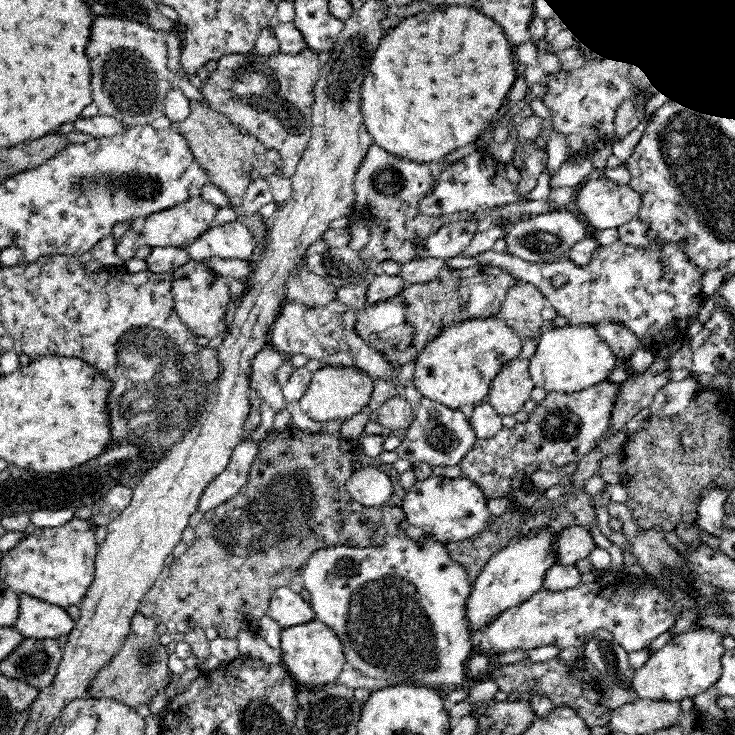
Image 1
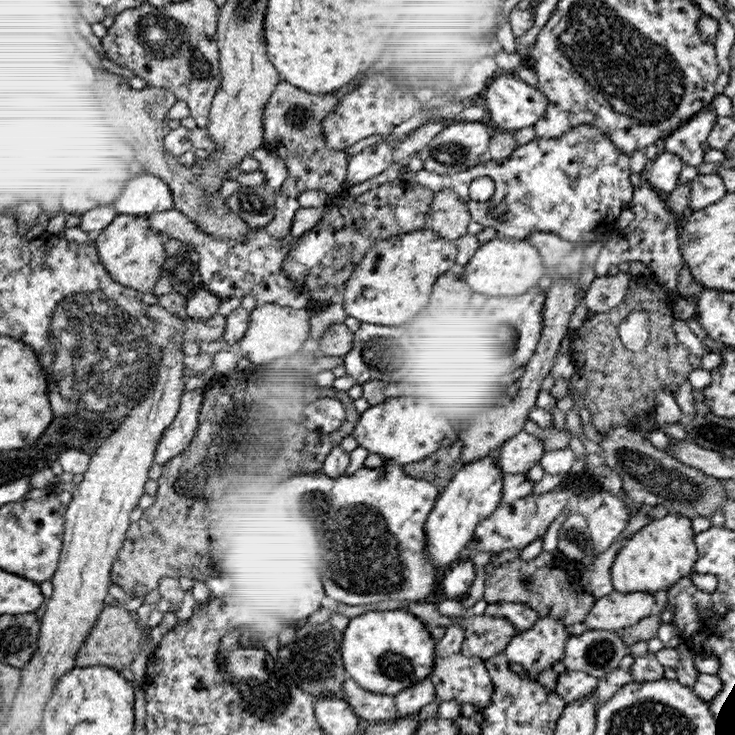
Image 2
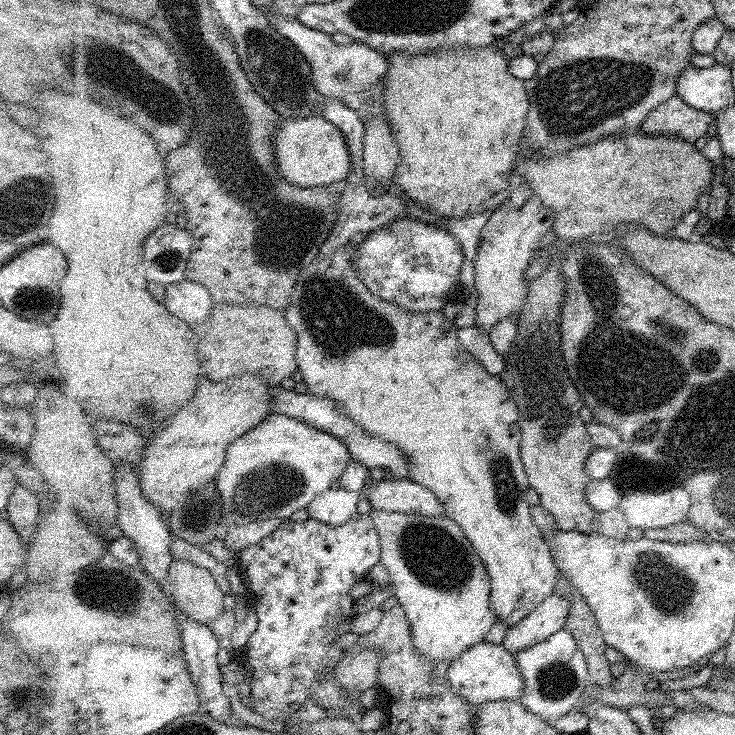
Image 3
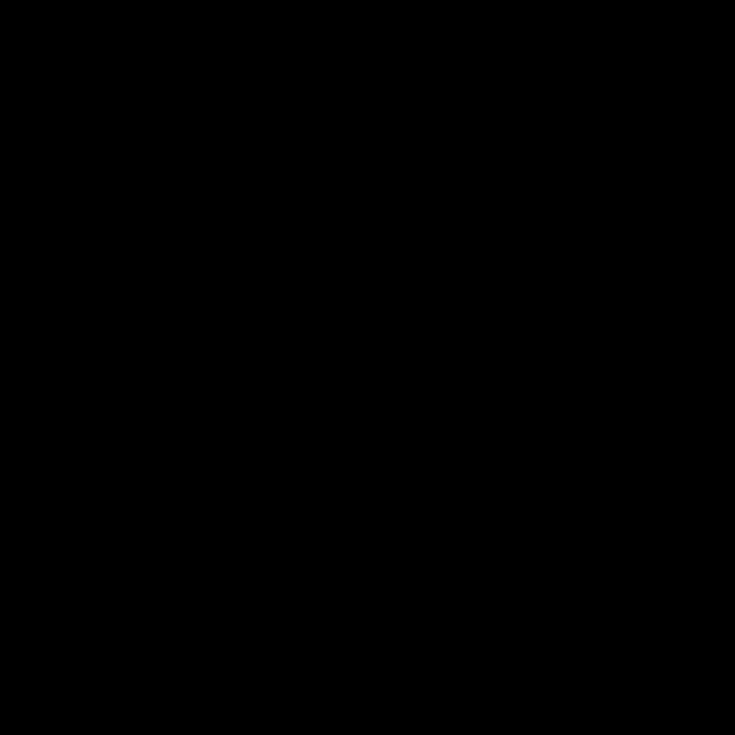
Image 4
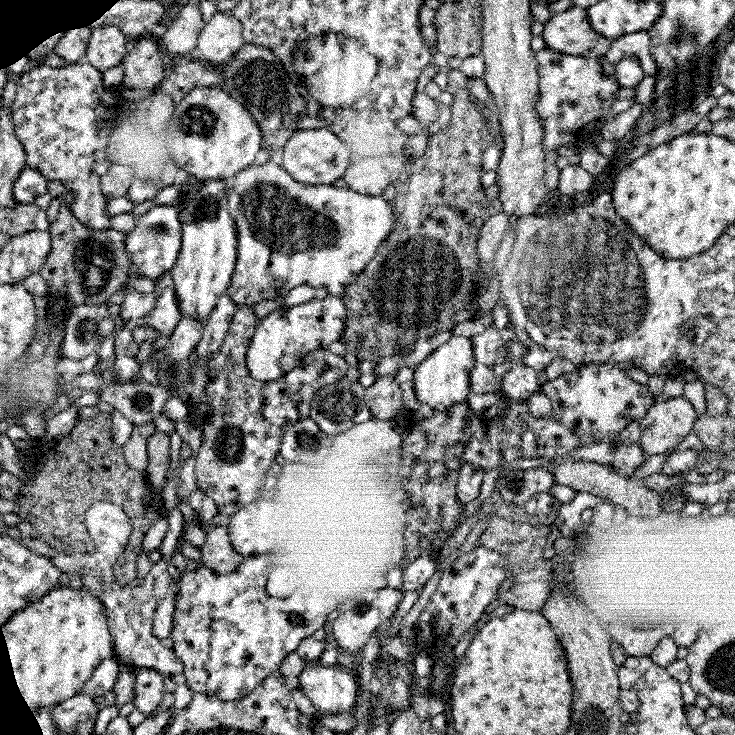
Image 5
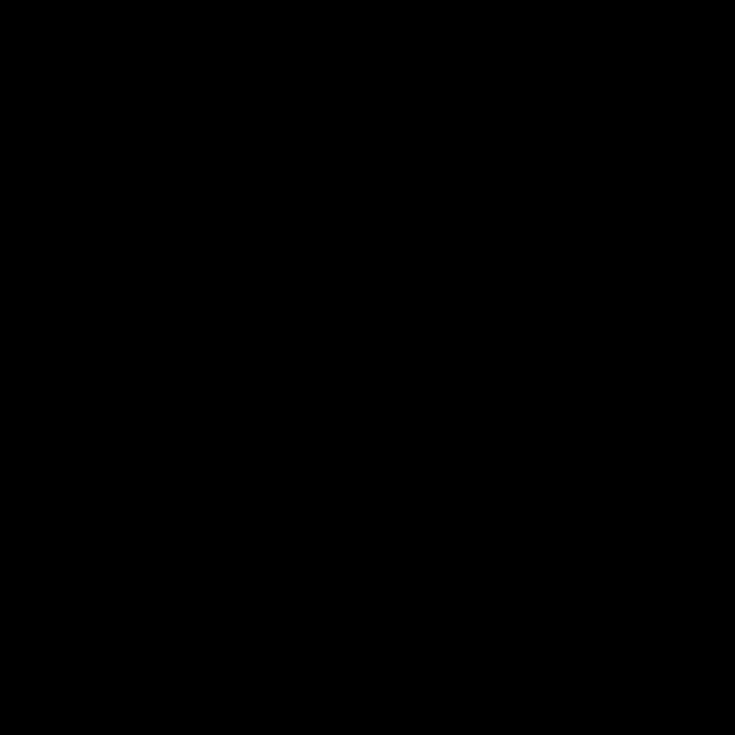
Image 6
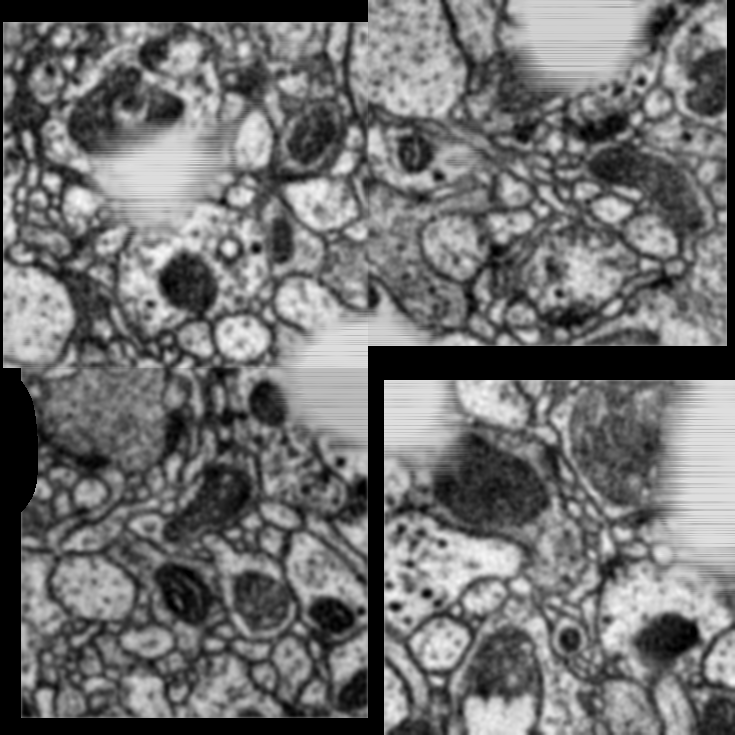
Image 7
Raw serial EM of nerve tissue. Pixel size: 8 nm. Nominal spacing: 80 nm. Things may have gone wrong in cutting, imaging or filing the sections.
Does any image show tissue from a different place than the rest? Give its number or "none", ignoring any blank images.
3

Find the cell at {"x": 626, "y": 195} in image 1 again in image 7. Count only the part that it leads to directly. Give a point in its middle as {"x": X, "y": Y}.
{"x": 254, "y": 144}

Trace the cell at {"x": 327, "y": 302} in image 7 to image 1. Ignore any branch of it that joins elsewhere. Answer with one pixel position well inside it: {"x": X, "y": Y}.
{"x": 459, "y": 368}

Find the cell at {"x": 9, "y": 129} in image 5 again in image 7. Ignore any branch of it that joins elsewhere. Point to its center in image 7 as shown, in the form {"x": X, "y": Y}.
{"x": 141, "y": 691}

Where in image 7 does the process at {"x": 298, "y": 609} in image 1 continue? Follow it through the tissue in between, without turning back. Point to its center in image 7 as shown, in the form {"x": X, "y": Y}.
{"x": 483, "y": 598}

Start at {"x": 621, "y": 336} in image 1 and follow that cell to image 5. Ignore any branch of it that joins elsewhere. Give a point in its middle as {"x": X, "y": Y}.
{"x": 216, "y": 553}

